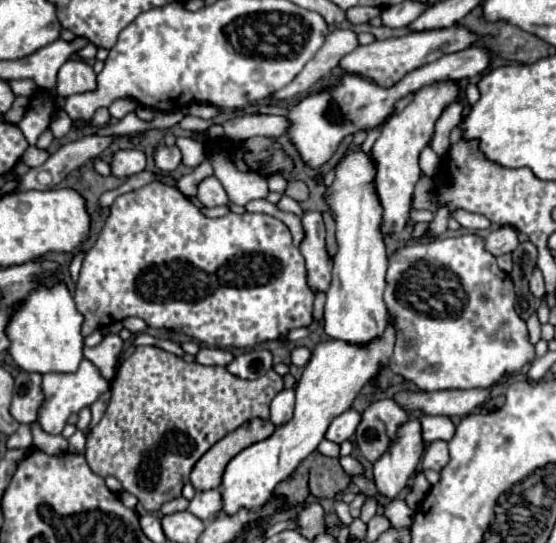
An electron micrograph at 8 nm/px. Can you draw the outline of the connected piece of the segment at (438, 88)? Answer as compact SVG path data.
M436 81L432 85L426 85L414 93L414 99L406 105L406 109L398 115L392 115L390 121L384 125L378 141L372 147L372 157L376 161L378 173L376 173L376 191L380 197L380 203L384 207L384 223L382 231L402 231L410 219L410 199L414 193L414 185L420 179L420 165L418 155L428 145L434 133L434 123L442 115L442 111L458 99L460 85L458 81Z

